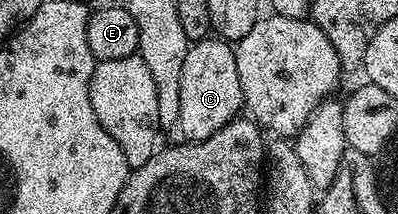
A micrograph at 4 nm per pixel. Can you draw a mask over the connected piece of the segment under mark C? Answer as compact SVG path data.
M222 39L211 40L188 44L185 63L181 63L181 115L177 132L187 143L209 139L209 135L236 120L244 108L234 48Z

